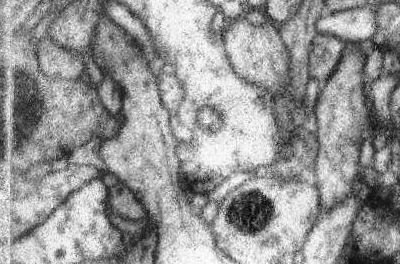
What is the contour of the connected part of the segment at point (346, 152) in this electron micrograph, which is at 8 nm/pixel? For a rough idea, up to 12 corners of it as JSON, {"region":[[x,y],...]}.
{"region":[[367,53],[346,56],[315,107],[315,181],[329,213],[353,196],[367,107]]}

